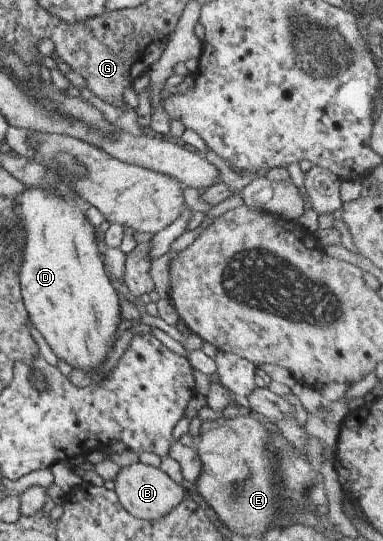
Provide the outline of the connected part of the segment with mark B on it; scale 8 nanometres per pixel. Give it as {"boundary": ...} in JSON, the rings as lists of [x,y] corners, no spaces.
{"boundary":[[[139,461],[122,467],[113,480],[114,492],[122,508],[141,521],[155,521],[168,514],[177,504],[186,498],[186,490],[176,484],[158,467],[152,467]]]}

